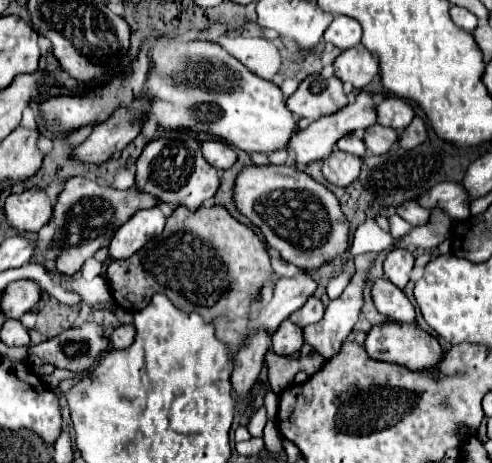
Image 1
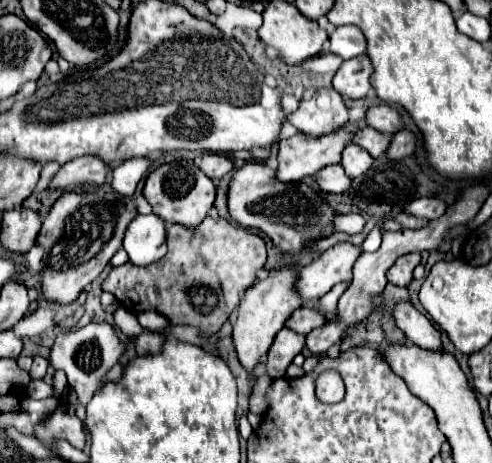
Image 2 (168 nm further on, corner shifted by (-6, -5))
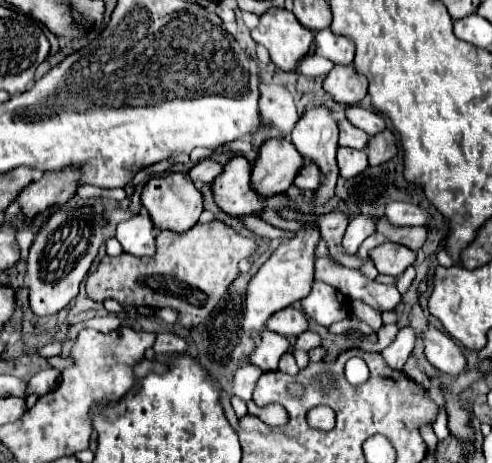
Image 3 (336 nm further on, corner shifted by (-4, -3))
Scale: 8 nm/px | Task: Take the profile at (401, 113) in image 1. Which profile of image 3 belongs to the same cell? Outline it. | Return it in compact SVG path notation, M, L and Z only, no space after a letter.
M358 105L346 107L346 119L348 119L354 127L366 131L368 135L376 135L376 133L380 133L380 131L386 129L384 117L380 117L376 111L368 111L368 109L362 109L362 107L358 107Z

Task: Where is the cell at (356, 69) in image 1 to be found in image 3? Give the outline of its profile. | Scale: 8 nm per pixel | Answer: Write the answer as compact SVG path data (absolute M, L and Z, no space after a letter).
M336 65L324 79L324 91L338 103L356 105L366 97L368 81L352 65Z

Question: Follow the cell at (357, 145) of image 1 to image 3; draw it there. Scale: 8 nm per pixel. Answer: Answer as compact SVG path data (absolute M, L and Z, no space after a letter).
M338 147L336 161L338 161L340 177L344 177L344 179L354 177L368 167L366 151L358 151L358 149L350 149L350 147Z

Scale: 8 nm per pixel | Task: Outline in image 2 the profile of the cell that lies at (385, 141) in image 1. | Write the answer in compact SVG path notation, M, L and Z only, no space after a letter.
M364 127L364 129L358 131L358 133L354 135L354 139L352 139L352 143L364 147L374 159L386 153L390 141L392 141L392 137L384 137L384 133L376 131L376 129L372 129L372 127Z

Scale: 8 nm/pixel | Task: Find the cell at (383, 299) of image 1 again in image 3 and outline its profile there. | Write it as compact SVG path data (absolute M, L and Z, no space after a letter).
M428 327L422 333L424 339L424 353L426 359L444 375L458 377L466 371L466 357L462 355L460 347L446 335L436 331L434 327Z

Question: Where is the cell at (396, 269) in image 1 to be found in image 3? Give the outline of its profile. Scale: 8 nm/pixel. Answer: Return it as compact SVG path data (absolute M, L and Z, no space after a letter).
M384 241L378 247L370 249L370 257L380 273L394 275L394 277L400 277L404 273L404 269L416 261L414 251L410 251L398 243L392 243L392 241Z

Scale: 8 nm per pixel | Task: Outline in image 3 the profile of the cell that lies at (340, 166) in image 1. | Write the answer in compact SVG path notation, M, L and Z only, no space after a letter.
M304 161L292 185L296 185L296 187L302 189L302 191L314 191L314 189L320 185L320 179L322 179L320 169L318 169L314 163Z

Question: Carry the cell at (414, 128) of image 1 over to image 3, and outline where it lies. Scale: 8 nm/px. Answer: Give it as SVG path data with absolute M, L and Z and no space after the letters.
M382 131L374 137L370 137L368 145L366 145L366 155L368 155L368 165L376 167L380 163L386 163L388 159L392 159L396 155L396 143L394 143L394 135L392 131Z

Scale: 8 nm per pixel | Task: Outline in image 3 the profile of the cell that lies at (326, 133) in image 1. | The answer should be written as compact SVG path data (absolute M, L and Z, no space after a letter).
M288 139L264 141L258 149L258 157L250 175L254 191L258 191L262 197L284 193L298 175L302 161L304 159Z

